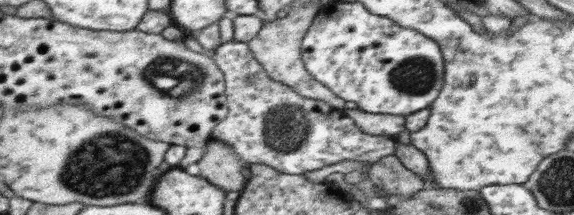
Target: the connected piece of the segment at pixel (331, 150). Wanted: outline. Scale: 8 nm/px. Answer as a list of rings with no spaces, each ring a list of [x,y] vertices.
[[[230,40],[220,43],[212,53],[214,62],[224,72],[228,114],[213,129],[211,140],[231,146],[246,165],[260,163],[284,174],[302,175],[304,172],[318,170],[322,166],[330,166],[342,160],[372,164],[393,154],[397,143],[394,139],[384,135],[366,134],[353,119],[343,114],[342,110],[330,107],[318,99],[303,97],[291,86],[271,79],[261,63],[252,56],[247,43]]]

